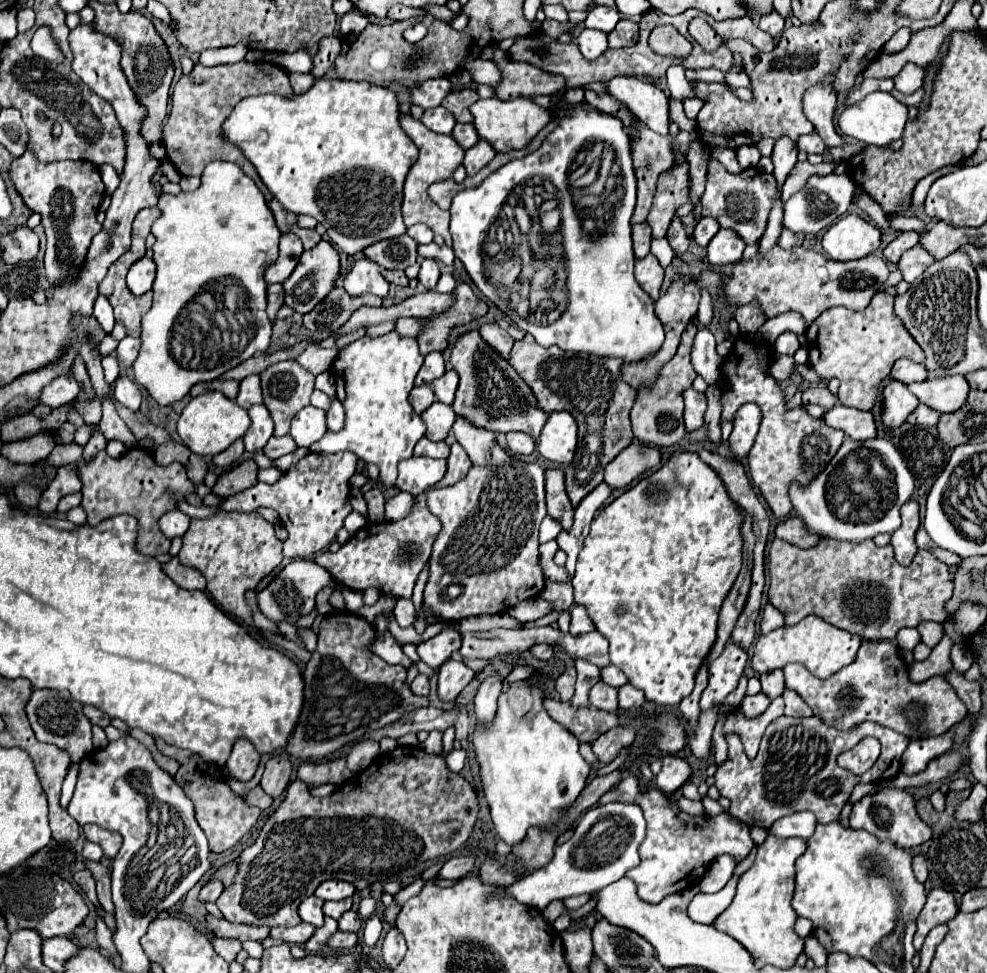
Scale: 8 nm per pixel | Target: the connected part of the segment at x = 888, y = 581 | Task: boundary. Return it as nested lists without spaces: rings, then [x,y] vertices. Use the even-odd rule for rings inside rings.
[[[774,538],[768,552],[768,574],[770,604],[786,612],[786,624],[816,614],[864,640],[894,640],[900,628],[914,628],[922,620],[944,622],[948,618],[944,604],[952,596],[948,566],[938,562],[934,554],[918,550],[910,566],[900,566],[892,546],[878,548],[872,540],[850,544],[822,538],[816,546],[802,550]],[[858,590],[862,590],[862,602],[846,602]]]

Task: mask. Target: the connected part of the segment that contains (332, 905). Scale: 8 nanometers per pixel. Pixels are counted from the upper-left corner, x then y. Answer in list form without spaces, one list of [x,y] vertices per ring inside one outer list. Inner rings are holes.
[[[344,898],[344,900],[336,900],[336,902],[326,902],[324,904],[324,914],[334,918],[334,920],[338,920],[350,908],[352,908],[352,898]]]

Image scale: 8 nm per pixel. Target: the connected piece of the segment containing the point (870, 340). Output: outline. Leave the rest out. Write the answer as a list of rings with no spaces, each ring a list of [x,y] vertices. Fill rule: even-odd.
[[[878,292],[862,311],[852,311],[842,306],[832,307],[806,328],[810,366],[822,380],[838,378],[840,404],[858,410],[872,410],[882,382],[890,376],[890,370],[898,358],[910,358],[924,362],[924,352],[910,338],[910,332],[902,326],[902,320],[894,314],[894,296]]]

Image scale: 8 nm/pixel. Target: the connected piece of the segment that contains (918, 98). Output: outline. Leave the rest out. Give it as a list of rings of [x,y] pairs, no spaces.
[[[920,88],[920,90],[918,90],[918,92],[914,92],[912,96],[904,96],[904,94],[900,94],[898,90],[892,90],[892,94],[894,94],[902,104],[920,108],[920,106],[922,106],[922,100],[924,100],[924,96],[926,96],[926,90],[924,90],[924,88]]]

